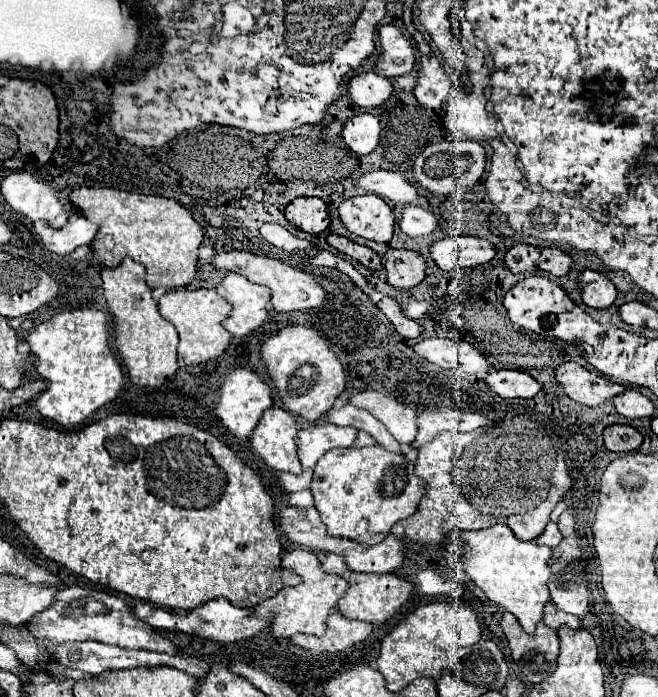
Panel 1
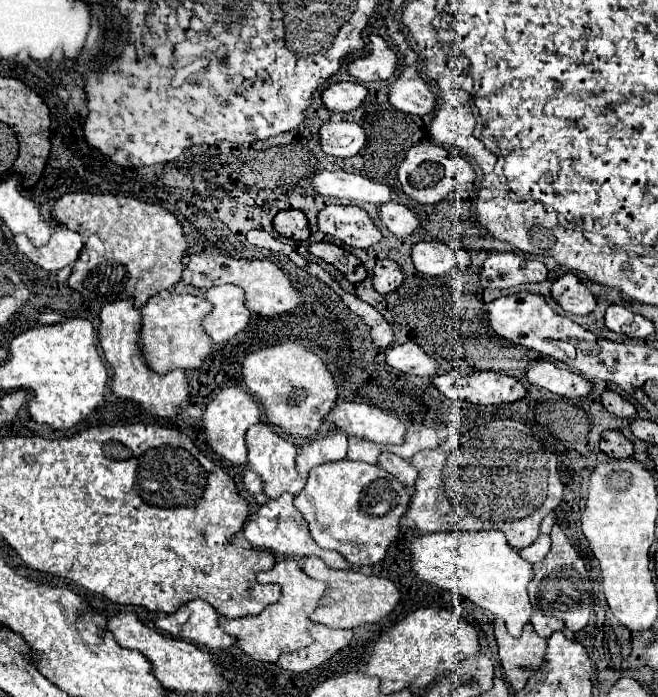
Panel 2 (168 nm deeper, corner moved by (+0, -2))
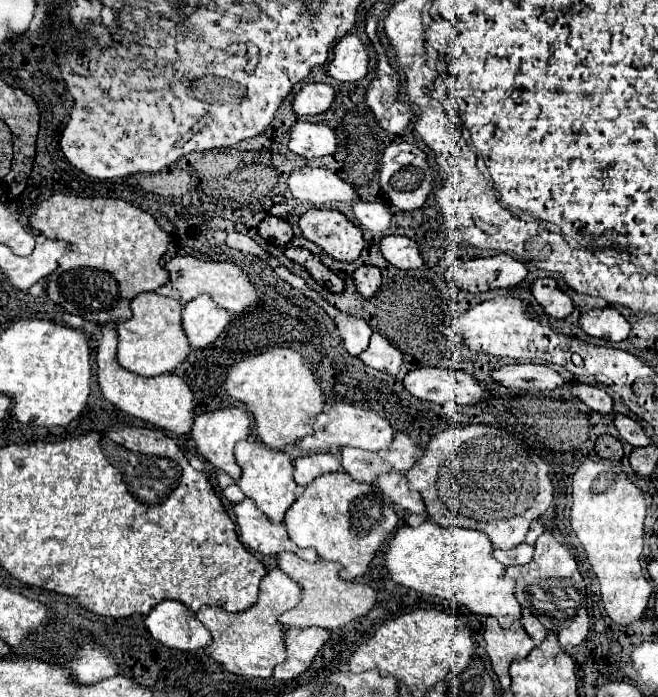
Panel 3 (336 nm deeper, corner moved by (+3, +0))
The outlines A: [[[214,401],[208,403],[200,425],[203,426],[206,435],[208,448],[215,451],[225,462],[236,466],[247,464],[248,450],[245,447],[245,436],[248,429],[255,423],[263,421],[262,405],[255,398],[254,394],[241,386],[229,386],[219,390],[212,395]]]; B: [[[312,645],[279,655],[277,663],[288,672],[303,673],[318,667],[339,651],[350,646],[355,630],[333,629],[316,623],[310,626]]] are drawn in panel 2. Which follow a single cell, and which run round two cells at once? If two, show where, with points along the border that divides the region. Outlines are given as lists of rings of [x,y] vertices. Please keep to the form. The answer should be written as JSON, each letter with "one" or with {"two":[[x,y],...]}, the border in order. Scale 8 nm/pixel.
{"A":"one","B":"one"}

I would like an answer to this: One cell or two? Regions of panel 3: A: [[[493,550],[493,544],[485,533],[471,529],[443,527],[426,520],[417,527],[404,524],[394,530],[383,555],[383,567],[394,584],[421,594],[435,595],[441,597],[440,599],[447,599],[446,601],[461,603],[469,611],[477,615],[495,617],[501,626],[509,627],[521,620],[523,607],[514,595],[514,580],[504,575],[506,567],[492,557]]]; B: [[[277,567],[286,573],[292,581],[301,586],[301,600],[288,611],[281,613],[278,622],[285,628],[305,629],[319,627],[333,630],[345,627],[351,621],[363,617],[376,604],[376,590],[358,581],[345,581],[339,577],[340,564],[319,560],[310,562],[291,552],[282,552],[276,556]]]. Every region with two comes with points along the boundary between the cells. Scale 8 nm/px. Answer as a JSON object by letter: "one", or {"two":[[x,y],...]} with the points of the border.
{"A":"one","B":"one"}

